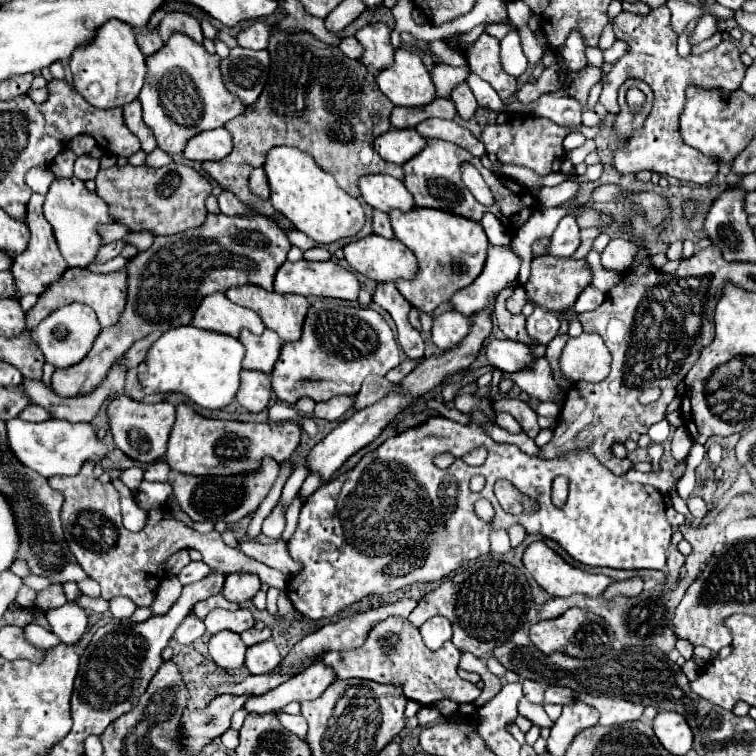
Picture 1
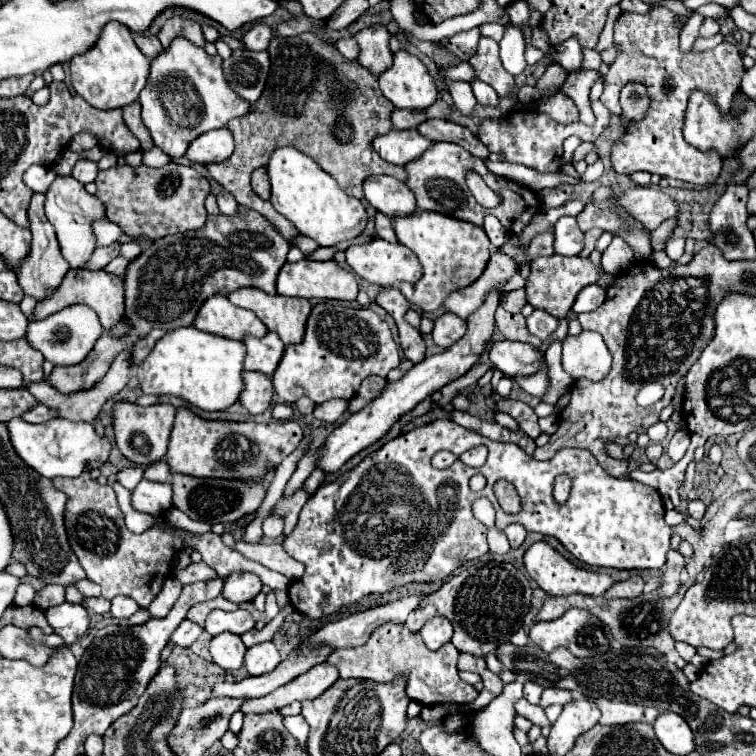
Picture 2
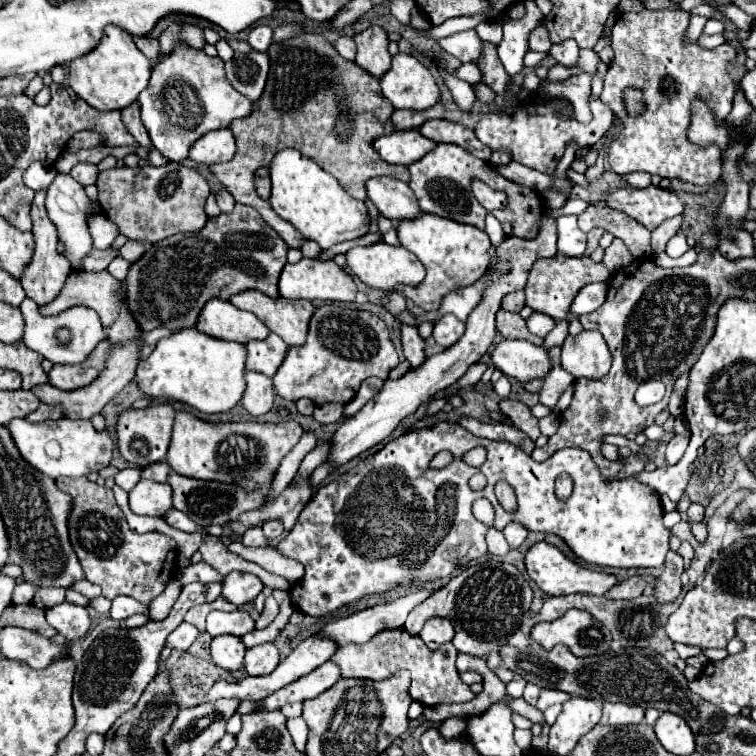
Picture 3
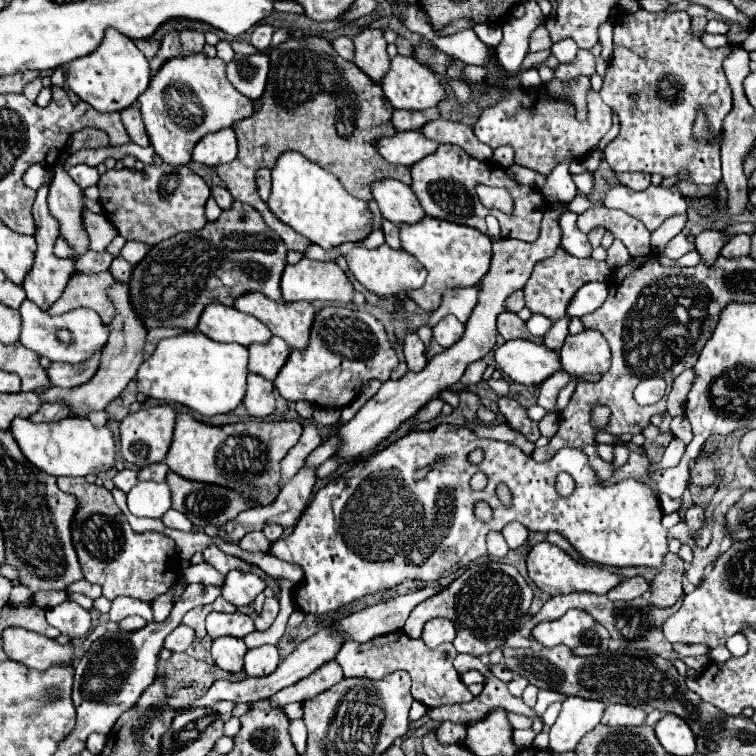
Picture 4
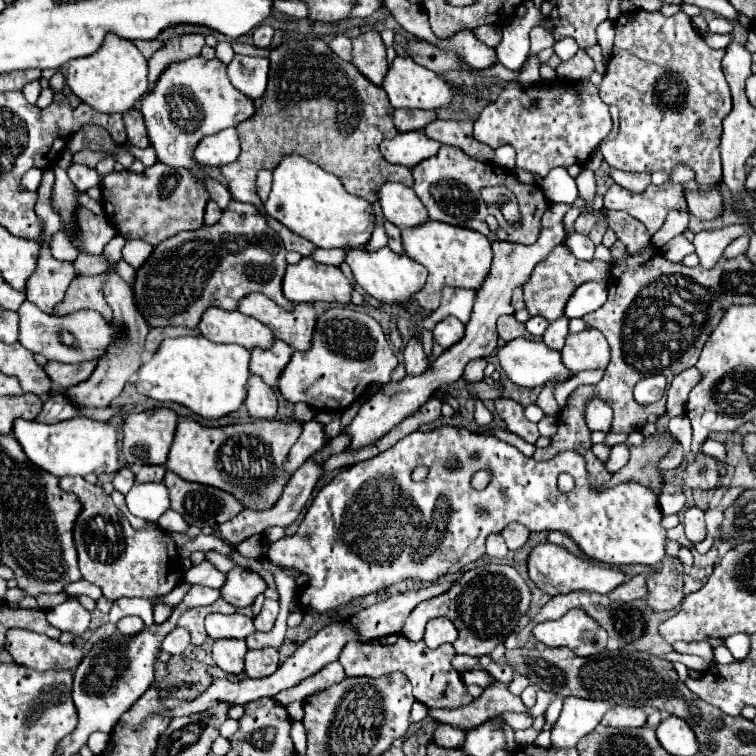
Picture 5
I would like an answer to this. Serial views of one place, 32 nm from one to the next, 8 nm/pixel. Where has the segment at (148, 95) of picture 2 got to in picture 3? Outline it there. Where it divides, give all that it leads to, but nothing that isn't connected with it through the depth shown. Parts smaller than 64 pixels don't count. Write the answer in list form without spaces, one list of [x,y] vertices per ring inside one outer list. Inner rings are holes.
[[[178,44],[172,54],[160,58],[152,68],[148,88],[138,96],[138,102],[152,146],[168,162],[184,162],[188,150],[200,136],[228,128],[232,120],[246,118],[252,112],[252,102],[228,84],[222,58],[210,58],[202,50],[194,50],[186,44]]]

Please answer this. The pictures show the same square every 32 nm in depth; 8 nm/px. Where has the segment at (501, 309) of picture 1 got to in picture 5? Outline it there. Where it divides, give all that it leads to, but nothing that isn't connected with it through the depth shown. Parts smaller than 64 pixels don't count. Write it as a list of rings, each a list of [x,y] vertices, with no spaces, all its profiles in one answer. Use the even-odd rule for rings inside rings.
[[[504,316],[498,320],[498,336],[504,340],[504,342],[510,342],[516,338],[526,338],[530,340],[541,340],[541,338],[536,338],[526,332],[526,328],[514,320],[514,316]],[[506,320],[506,322],[502,322]]]

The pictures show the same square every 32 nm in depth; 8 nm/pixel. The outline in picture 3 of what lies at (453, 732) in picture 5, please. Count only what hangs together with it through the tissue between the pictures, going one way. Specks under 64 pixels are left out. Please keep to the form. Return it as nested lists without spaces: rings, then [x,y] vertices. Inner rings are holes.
[[[462,718],[444,720],[440,726],[440,736],[446,736],[444,740],[454,740],[456,736],[466,736],[466,720],[462,720]]]

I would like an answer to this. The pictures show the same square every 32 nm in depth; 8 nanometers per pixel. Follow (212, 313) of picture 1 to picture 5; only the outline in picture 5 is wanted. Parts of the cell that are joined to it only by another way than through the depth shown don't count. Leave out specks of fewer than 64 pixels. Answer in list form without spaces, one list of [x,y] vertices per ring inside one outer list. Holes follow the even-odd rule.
[[[208,308],[198,328],[204,338],[216,344],[240,344],[248,350],[268,350],[274,344],[274,334],[264,324],[240,312],[226,312],[222,308]]]

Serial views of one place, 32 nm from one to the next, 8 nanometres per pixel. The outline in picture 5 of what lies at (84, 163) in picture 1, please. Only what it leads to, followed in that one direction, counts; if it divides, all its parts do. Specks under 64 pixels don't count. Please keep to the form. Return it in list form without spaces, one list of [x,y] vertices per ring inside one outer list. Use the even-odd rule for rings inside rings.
[[[72,164],[72,166],[68,168],[68,178],[72,180],[72,184],[74,184],[80,192],[86,192],[88,188],[100,184],[98,172],[96,172],[94,168],[84,166],[84,164]]]

